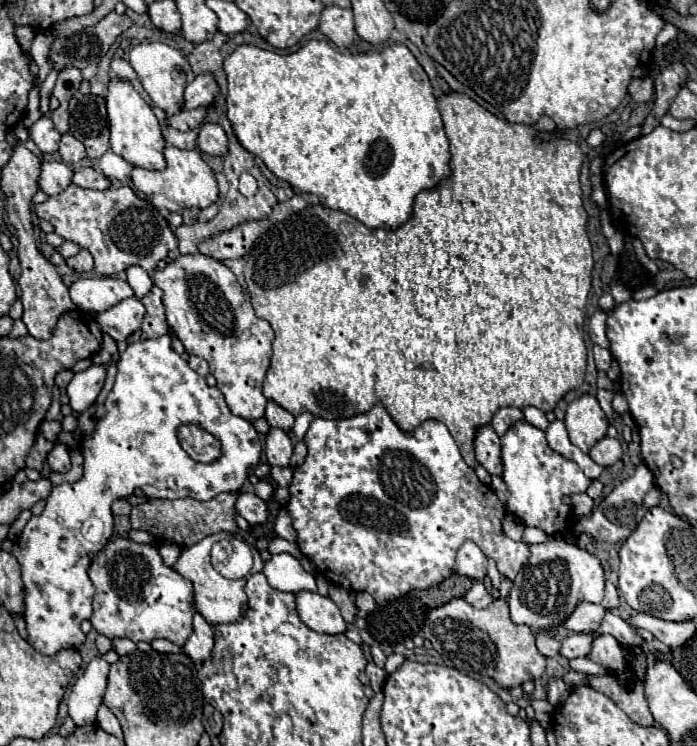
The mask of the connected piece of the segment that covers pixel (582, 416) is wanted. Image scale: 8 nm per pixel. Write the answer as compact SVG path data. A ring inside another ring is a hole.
M582 395L582 397L574 399L568 405L564 423L568 429L570 441L582 453L590 453L592 445L606 435L606 429L610 425L604 411L600 409L596 397L592 397L592 395Z

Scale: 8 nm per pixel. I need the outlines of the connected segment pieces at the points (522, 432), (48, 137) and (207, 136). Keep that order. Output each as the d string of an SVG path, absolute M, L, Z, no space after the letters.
M524 421L512 425L502 437L502 463L502 479L508 487L508 511L512 515L528 527L542 529L546 535L556 535L570 527L572 507L564 503L564 495L582 493L592 481L586 479L574 461L564 459L546 445L544 431Z
M40 117L32 127L30 127L30 139L38 145L42 153L54 153L58 151L60 143L60 133L54 127L50 117Z
M204 123L200 127L198 147L206 155L220 155L220 157L224 157L228 153L228 139L226 139L224 129L220 125L216 125L216 123Z

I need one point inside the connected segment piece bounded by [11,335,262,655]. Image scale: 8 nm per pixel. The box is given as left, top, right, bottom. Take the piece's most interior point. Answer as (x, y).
(136, 446)

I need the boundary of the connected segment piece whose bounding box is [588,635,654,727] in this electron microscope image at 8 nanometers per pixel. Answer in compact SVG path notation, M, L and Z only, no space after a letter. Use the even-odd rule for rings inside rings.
M598 635L594 641L592 641L592 651L588 653L588 659L602 665L606 669L604 675L588 675L588 685L604 695L608 695L610 699L616 701L616 705L628 713L628 717L632 721L636 721L638 725L652 725L654 723L654 717L648 709L648 701L644 697L644 683L636 679L636 675L630 671L630 667L626 665L626 653L624 653L624 647L612 637L612 635Z

